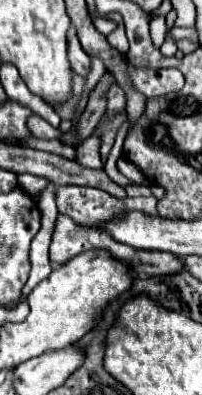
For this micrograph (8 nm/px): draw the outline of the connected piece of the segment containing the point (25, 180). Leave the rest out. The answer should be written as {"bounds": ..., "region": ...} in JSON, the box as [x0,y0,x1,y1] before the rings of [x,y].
{"bounds":[17,174,49,194],"region":[[[21,174],[21,176],[17,176],[17,180],[19,180],[19,186],[21,186],[25,192],[29,192],[29,194],[43,192],[43,190],[47,188],[47,184],[49,184],[47,178],[35,176],[35,174]]]}

